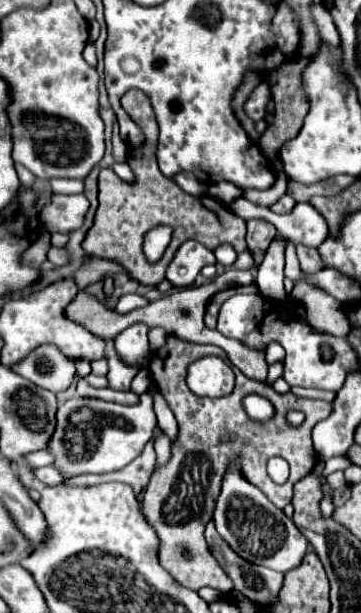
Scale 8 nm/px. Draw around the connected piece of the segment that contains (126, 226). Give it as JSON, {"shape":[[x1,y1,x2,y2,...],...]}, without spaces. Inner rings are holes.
{"shape":[[129,90,123,98,121,104,125,112,131,116,131,120,143,130,145,142,141,146,133,146,127,156,127,164,131,166,135,174,135,182,125,182,121,180,111,168,103,168,99,174,99,208,95,212,93,226,89,228,85,240,83,240,83,250,89,256,97,258,109,258,119,262,121,266,127,268,129,277,141,284,156,286,165,279,165,273,173,254,177,248,187,242,187,240,199,240,205,248,215,250,221,244,231,244,237,254,247,250,245,244,245,220,239,218,237,214,229,212,221,202,213,200,211,196,191,196,185,194,171,178,165,178,161,170,157,168,157,136,159,128,155,122,155,114,151,108,149,98,141,90],[167,224,173,228,173,240,163,254,163,258,155,264,151,264,145,254,143,254,143,236,155,226]]}

